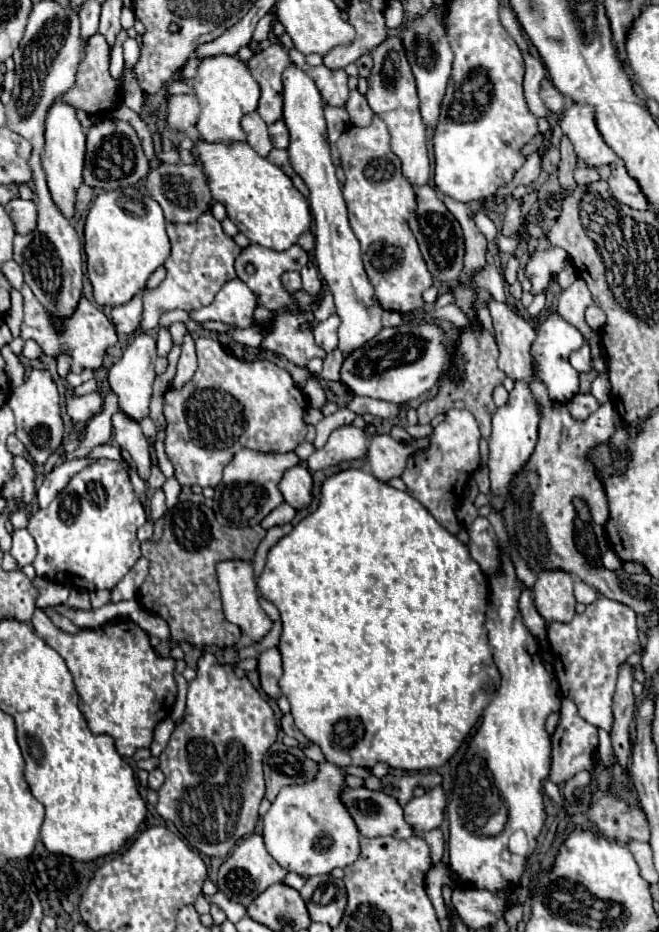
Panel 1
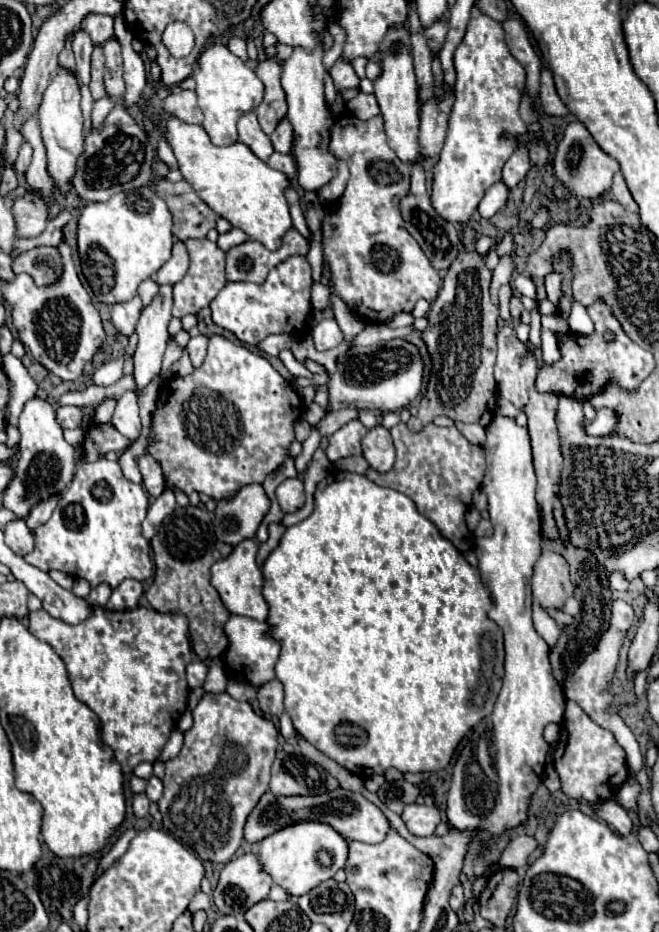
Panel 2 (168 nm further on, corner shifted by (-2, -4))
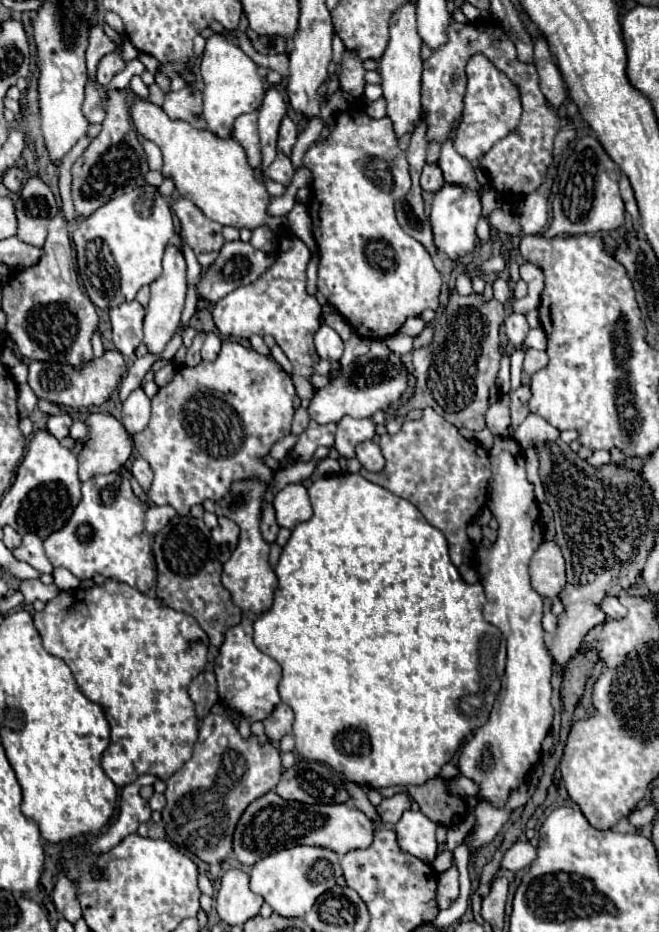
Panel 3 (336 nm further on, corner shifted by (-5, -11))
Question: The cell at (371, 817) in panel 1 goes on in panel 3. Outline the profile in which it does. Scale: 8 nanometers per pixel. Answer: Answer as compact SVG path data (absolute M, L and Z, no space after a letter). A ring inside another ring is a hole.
M274 791L256 799L240 817L238 827L234 831L234 855L242 865L254 865L262 857L294 847L294 845L318 845L344 855L354 849L368 849L370 841L374 841L374 825L370 817L366 817L360 809L352 809L350 805L304 805L298 801L286 801L278 797Z

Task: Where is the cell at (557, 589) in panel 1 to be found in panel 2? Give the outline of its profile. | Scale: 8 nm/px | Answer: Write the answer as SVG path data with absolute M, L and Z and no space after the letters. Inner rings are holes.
M543 550L535 562L535 572L531 578L533 598L543 608L559 608L569 596L573 596L573 584L569 580L569 566L565 558L557 552Z

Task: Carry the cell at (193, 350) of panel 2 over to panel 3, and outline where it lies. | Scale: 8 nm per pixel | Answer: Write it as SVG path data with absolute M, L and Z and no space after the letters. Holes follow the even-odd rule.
M206 333L204 345L202 345L202 359L204 361L214 361L220 353L220 337L214 333Z

